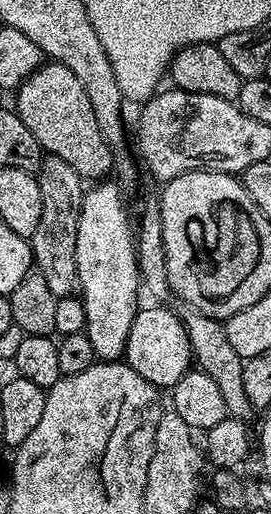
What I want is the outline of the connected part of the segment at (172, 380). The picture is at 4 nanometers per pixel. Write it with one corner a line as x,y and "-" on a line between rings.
166,306
154,307
158,308
139,307
132,322
132,330
128,330
124,362
132,370
136,370
140,378
152,382
155,388
173,390
176,382
180,382
180,378
184,378
184,374
192,368
188,334
177,311
174,313
162,308

